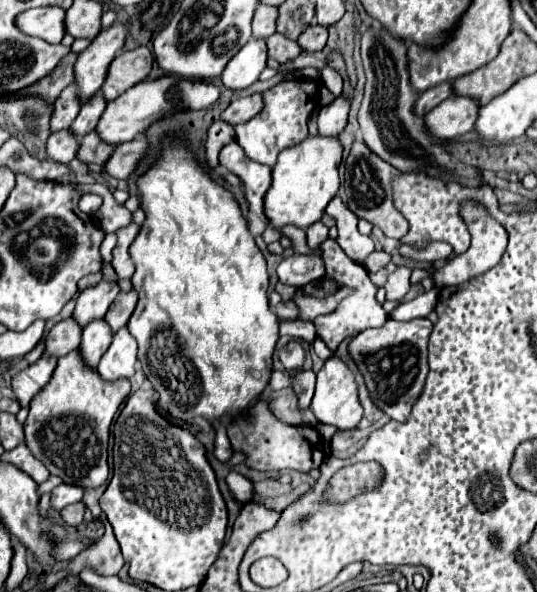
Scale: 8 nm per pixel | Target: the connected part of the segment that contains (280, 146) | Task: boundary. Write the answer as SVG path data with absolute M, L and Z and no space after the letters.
M287 80L263 92L263 110L245 122L241 128L235 128L235 138L245 150L245 154L261 164L273 168L277 156L307 138L307 120L319 100L319 86L313 80Z

